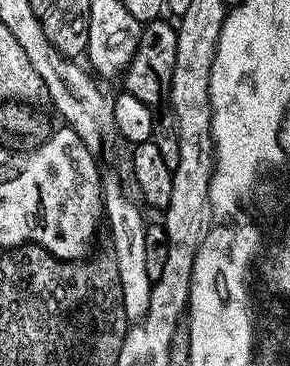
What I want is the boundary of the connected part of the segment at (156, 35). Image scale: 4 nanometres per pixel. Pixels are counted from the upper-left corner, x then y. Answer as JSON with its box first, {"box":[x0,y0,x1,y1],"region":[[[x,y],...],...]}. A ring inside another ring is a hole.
{"box":[123,20,179,170],"region":[[[165,20],[148,23],[141,35],[141,43],[135,52],[135,56],[129,61],[129,68],[123,75],[124,89],[131,96],[143,100],[147,108],[153,112],[153,137],[163,155],[163,161],[167,168],[174,170],[179,165],[179,140],[177,139],[177,127],[173,120],[173,111],[169,108],[169,89],[171,88],[171,76],[175,72],[175,48],[177,47],[177,32],[172,25],[168,26]]]}

